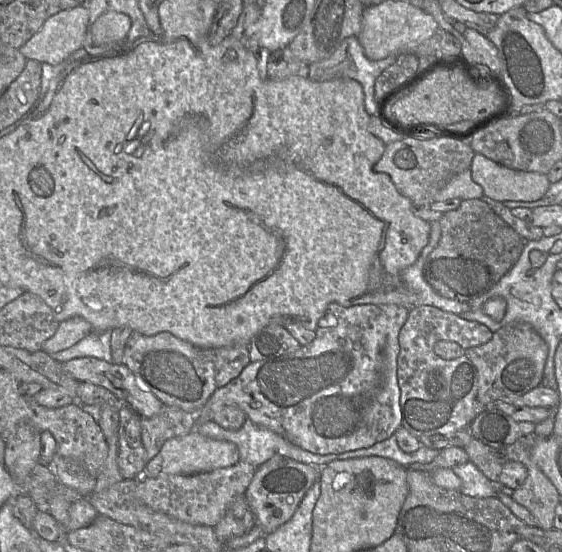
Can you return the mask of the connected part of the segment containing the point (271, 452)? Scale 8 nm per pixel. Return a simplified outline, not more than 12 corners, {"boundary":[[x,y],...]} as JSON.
{"boundary":[[246,419],[240,429],[196,422],[205,437],[234,443],[239,462],[259,467],[274,455],[321,468],[340,454],[303,450]]}

